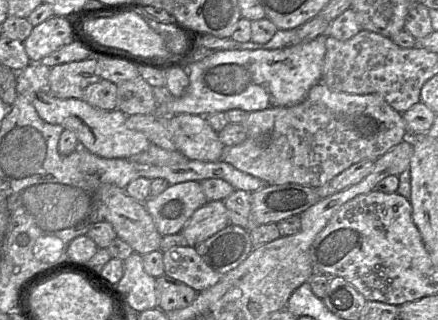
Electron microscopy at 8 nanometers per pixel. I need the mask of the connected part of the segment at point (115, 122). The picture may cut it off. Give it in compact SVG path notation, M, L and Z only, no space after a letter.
M39 91L34 95L33 105L44 121L74 131L81 147L102 158L130 158L145 151L151 144L146 135L126 125L127 116L119 109L100 110L83 99L59 99L45 91Z

